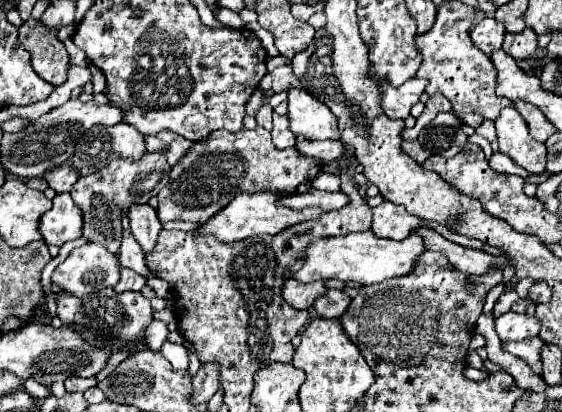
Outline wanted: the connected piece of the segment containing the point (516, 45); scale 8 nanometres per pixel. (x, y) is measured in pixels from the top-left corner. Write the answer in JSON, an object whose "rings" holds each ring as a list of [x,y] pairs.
{"rings":[[[526,27],[522,33],[506,33],[502,49],[514,59],[528,59],[536,53],[536,33]]]}

